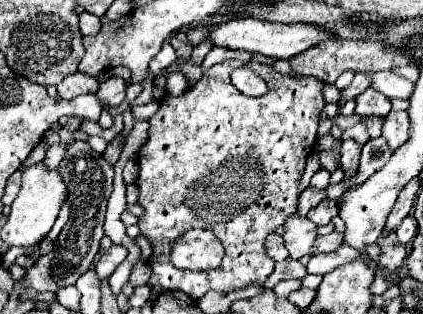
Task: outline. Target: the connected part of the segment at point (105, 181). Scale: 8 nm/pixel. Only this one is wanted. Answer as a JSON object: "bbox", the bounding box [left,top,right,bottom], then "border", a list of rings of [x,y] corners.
{"bbox":[25,142,113,292],"border":[[[71,142],[65,146],[65,158],[61,160],[61,178],[67,186],[67,202],[71,206],[71,216],[57,236],[57,246],[39,258],[33,268],[27,270],[25,284],[35,288],[37,292],[57,292],[63,286],[75,284],[75,280],[87,272],[93,262],[93,256],[99,252],[99,242],[103,234],[103,220],[109,194],[113,190],[113,166],[105,162],[105,158],[97,152],[87,152],[83,158],[83,166],[79,166],[79,142]]]}

